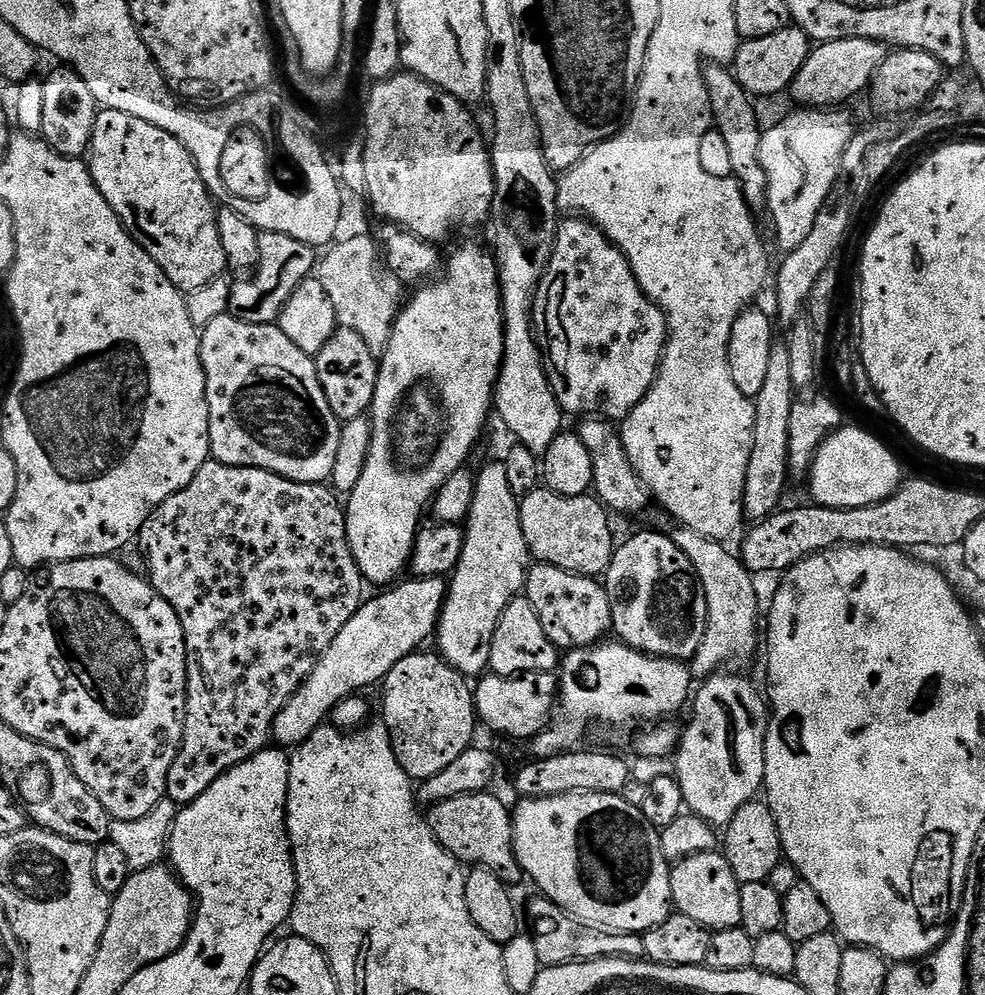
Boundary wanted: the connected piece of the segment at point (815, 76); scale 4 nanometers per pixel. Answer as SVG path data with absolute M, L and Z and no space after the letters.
M850 38L849 40L831 40L825 44L817 43L812 49L812 55L798 70L790 89L790 96L797 101L797 105L805 108L834 108L844 106L847 100L852 100L860 91L867 89L876 78L882 62L889 56L890 52L881 41L863 40L862 38Z

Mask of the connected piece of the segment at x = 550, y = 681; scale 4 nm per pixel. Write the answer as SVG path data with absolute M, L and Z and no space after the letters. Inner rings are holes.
M522 672L518 676L485 674L479 677L474 688L476 719L500 736L513 736L516 740L528 742L548 727L557 696L556 672Z

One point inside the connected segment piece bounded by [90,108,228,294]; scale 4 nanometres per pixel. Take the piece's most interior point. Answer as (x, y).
(152, 182)

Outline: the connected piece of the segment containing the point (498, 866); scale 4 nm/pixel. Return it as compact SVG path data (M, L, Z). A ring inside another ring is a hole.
M491 791L478 794L462 794L458 798L443 800L427 809L426 819L434 838L455 860L465 866L488 868L497 872L502 882L515 886L525 879L524 871L516 860L514 842L516 835L512 829L512 812Z

